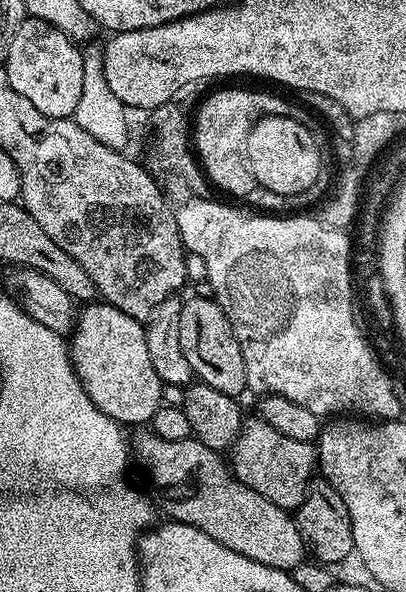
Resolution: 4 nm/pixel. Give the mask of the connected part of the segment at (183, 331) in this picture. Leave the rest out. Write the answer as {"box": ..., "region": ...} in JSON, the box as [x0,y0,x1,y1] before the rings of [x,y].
{"box":[178,296,248,398],"region":[[[196,296],[188,298],[188,301],[185,299],[180,305],[178,334],[182,342],[182,354],[186,354],[186,362],[190,362],[197,381],[233,398],[239,397],[239,392],[248,388],[246,366],[242,362],[238,338],[234,338],[234,330],[215,299]]]}

